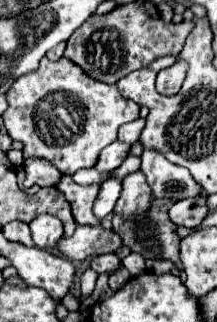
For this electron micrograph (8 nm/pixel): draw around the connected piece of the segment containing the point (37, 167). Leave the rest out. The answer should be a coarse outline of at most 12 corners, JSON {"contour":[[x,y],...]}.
{"contour":[[24,160],[24,186],[54,186],[60,172],[48,160]]}

